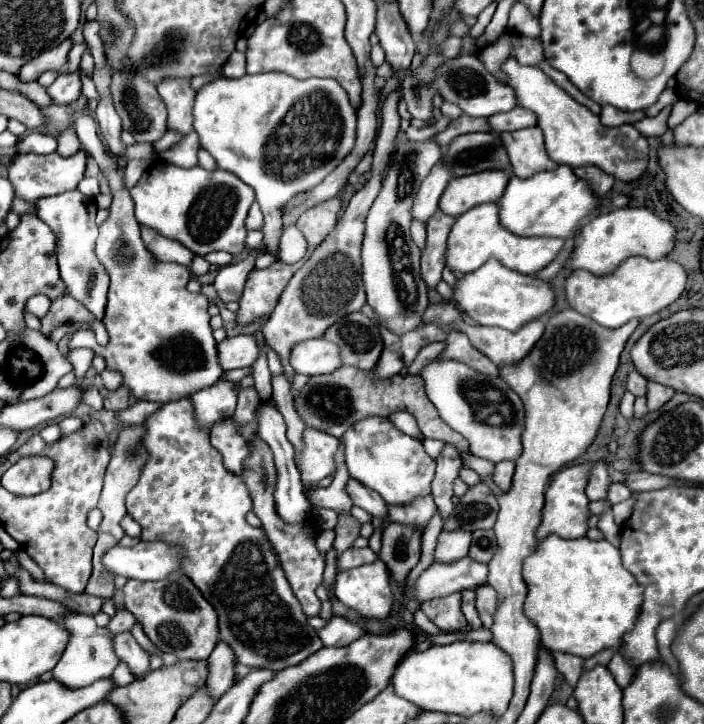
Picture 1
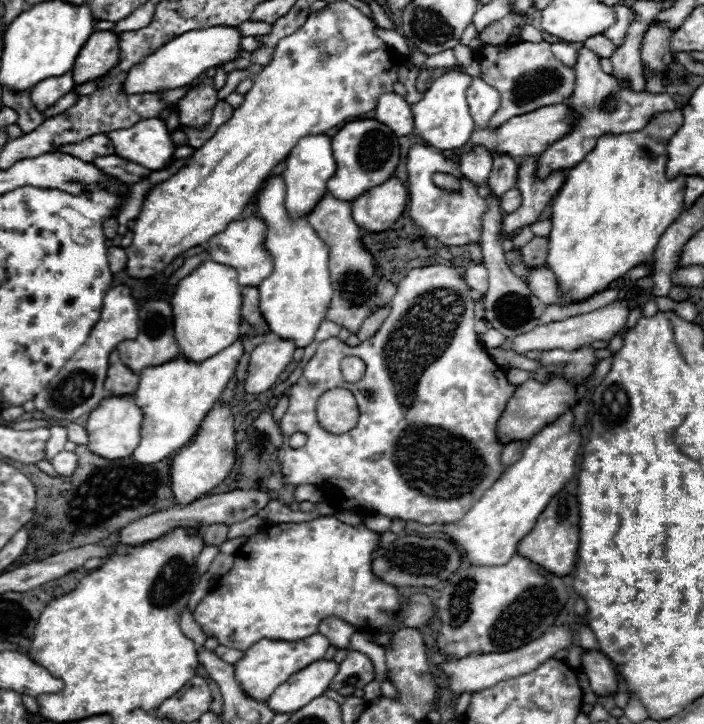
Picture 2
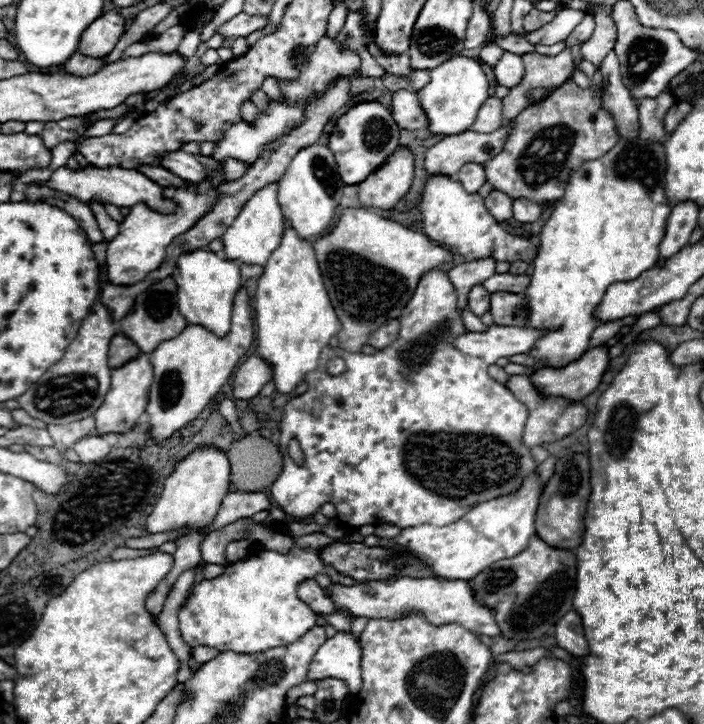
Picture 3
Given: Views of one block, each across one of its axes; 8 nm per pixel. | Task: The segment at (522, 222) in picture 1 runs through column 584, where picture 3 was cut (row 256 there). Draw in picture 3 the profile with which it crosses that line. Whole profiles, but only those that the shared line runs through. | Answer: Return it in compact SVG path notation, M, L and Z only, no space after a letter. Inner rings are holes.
M194 250L192 254L182 254L176 262L176 272L172 274L176 280L176 304L180 314L188 324L200 324L214 332L216 336L224 336L230 330L232 306L238 290L242 288L242 276L236 262L224 260L208 250Z

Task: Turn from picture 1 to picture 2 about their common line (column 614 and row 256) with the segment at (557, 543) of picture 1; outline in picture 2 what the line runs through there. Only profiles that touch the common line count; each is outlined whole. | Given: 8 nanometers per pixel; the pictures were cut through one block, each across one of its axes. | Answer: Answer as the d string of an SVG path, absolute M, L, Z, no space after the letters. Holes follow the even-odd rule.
M676 108L672 112L660 112L660 114L654 114L654 118L648 122L648 126L644 126L644 130L640 132L624 132L624 134L604 134L594 150L590 150L582 162L578 162L572 170L568 170L566 174L566 182L564 182L564 190L560 190L560 194L556 194L556 198L552 200L552 232L548 236L548 258L546 258L546 264L548 268L556 274L556 280L558 280L558 286L564 294L564 300L560 302L560 306L568 306L572 304L574 300L584 300L596 292L602 292L612 280L620 278L622 274L626 274L628 270L632 270L634 266L638 266L640 262L644 262L646 258L650 258L658 246L658 240L660 236L666 232L666 228L682 214L684 210L684 182L686 182L686 176L680 174L676 178L668 178L666 176L666 162L668 162L668 154L666 154L666 144L668 140L672 138L672 134L676 134L676 130L682 126L684 122L684 116L682 116L682 110Z

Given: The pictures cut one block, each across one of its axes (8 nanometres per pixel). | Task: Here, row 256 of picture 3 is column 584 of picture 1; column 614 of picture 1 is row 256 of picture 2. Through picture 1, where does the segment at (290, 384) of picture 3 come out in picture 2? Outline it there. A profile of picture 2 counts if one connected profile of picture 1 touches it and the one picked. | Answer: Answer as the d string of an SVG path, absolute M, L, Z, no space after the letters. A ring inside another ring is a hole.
M282 176L264 180L254 196L258 204L254 214L258 214L268 226L264 244L274 262L274 272L258 286L260 312L264 314L264 320L270 326L272 334L280 338L292 338L296 342L296 348L304 348L314 340L332 296L332 278L326 264L328 246L318 238L306 218L298 218L294 222L290 220L284 206Z

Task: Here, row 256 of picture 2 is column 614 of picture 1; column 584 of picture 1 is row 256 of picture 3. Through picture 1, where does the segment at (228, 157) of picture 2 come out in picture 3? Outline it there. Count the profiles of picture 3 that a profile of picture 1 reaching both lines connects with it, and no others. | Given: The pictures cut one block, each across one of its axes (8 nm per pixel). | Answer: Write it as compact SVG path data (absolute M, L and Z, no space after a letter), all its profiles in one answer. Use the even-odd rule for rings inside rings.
M224 174L208 176L202 182L188 182L180 188L162 188L164 196L170 200L176 200L178 208L174 214L160 214L154 210L148 210L148 206L136 204L130 208L130 214L120 224L120 234L108 242L106 250L106 268L108 268L108 280L116 282L116 286L128 286L132 282L140 282L148 272L156 270L164 258L166 258L166 246L180 234L188 232L208 210L214 208L220 192L218 186L226 182Z

